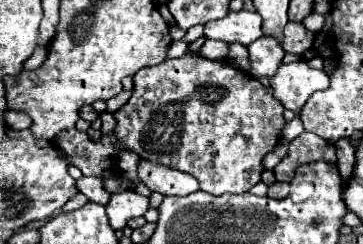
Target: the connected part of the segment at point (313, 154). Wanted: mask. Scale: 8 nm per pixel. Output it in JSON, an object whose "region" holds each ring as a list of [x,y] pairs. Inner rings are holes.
{"region":[[[304,131],[302,135],[298,135],[296,139],[290,141],[288,155],[274,167],[276,181],[288,183],[294,177],[294,169],[298,165],[312,163],[312,161],[318,161],[318,159],[336,161],[336,147],[332,143],[320,139],[318,135]]]}

